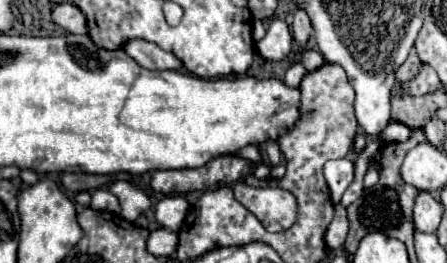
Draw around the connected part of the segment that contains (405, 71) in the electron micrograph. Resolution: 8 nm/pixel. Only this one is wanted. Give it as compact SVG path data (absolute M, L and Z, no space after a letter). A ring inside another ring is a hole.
M415 49L409 53L409 57L407 57L407 61L399 67L399 71L395 73L395 77L399 77L399 81L401 83L407 83L409 79L413 79L415 75L417 75L417 71L421 69L421 65L423 63L419 63L419 57L417 57L417 53L415 53Z

